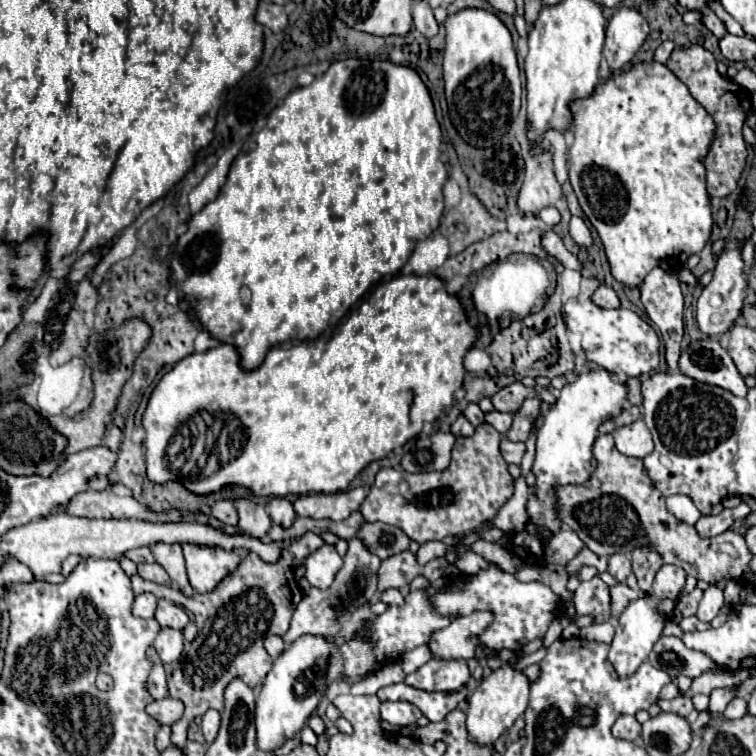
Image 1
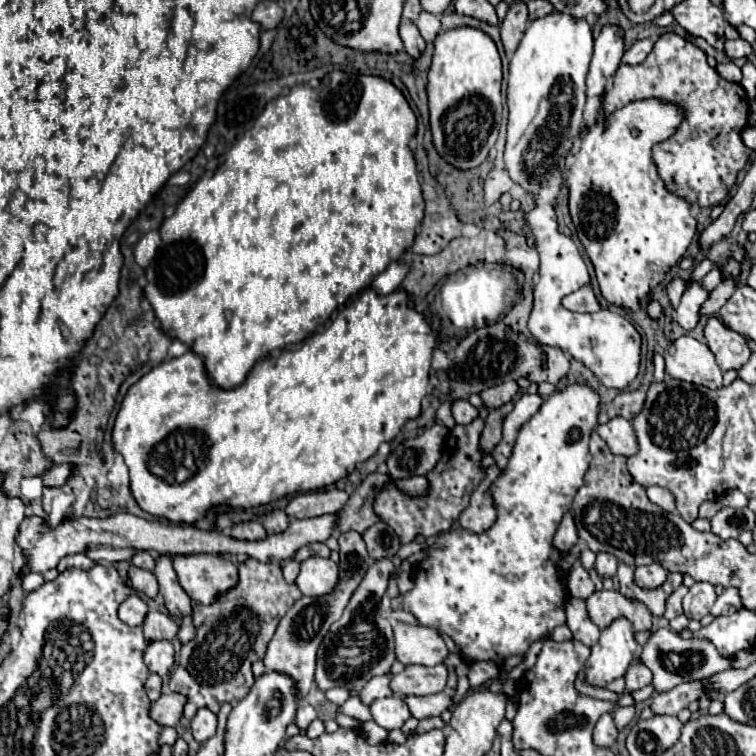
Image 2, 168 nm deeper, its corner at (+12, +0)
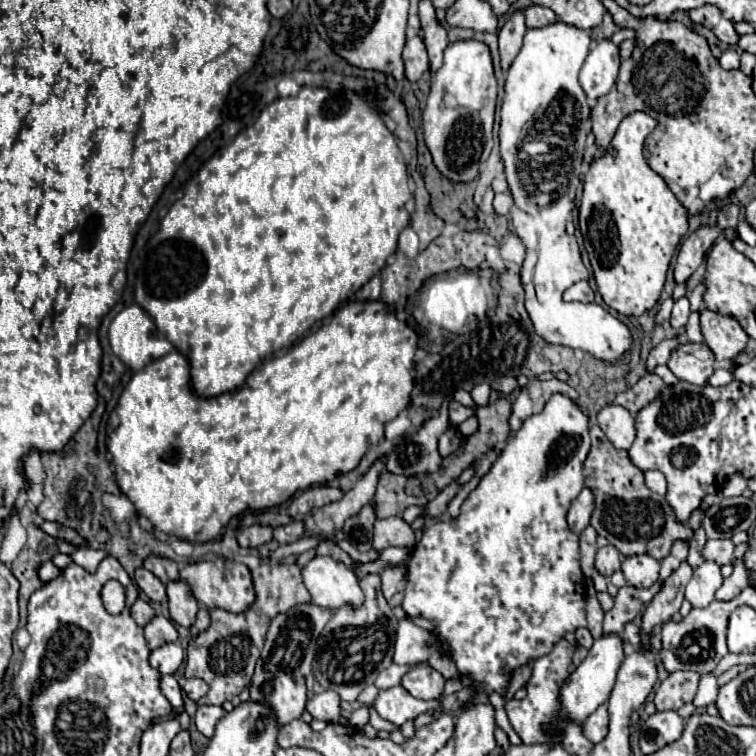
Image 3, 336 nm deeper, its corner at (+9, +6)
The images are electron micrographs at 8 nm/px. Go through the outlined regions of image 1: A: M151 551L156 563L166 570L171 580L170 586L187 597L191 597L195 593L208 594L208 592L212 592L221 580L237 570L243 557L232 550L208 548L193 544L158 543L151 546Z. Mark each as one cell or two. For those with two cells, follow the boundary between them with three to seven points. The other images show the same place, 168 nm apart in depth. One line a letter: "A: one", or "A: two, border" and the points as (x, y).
A: two, border (182, 545), (186, 575), (195, 592)

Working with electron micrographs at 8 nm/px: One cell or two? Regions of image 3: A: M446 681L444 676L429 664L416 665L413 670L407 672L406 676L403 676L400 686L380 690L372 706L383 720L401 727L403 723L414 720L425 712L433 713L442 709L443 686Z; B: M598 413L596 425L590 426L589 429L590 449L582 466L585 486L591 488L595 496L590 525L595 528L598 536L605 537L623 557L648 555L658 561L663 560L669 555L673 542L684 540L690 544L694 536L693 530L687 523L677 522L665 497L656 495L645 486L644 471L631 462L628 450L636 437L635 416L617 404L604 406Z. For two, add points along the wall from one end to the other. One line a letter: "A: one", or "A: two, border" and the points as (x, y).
A: two, border (400, 686), (402, 685), (419, 699), (441, 697)
B: two, border (596, 425), (614, 447), (627, 450)

